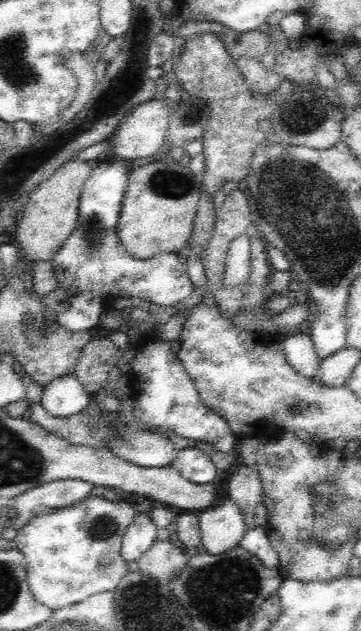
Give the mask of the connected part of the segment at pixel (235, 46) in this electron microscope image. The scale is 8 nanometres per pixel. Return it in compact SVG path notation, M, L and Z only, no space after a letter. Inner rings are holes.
M225 28L219 36L227 47L229 55L235 60L239 56L252 56L260 59L274 39L270 33L261 32L258 29L247 33L237 33Z

